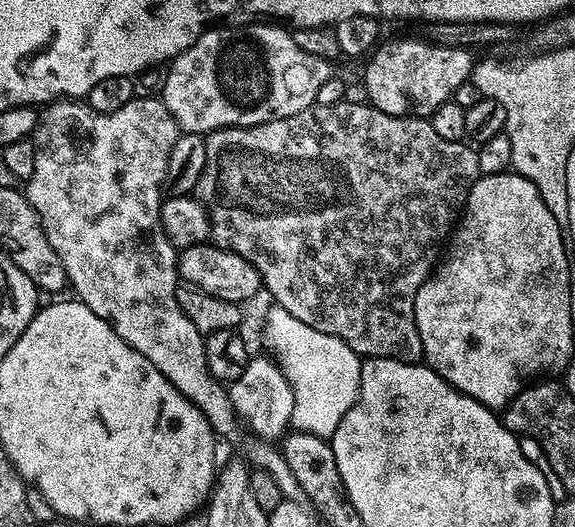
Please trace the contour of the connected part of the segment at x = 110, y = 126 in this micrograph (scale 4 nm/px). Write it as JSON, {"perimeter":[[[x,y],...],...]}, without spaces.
{"perimeter":[[[133,97],[129,103],[122,105],[122,109],[109,115],[92,110],[84,101],[53,101],[43,108],[36,124],[36,130],[30,136],[36,152],[34,153],[34,173],[26,180],[26,194],[30,205],[36,210],[42,221],[50,245],[54,245],[54,253],[58,253],[58,257],[62,257],[62,265],[68,274],[71,290],[76,290],[75,298],[88,306],[94,313],[98,313],[98,317],[102,317],[102,321],[109,323],[114,329],[114,333],[118,333],[118,337],[122,337],[122,341],[126,341],[131,347],[138,349],[138,353],[142,353],[142,357],[146,357],[146,361],[150,361],[150,365],[154,365],[154,369],[158,369],[158,373],[162,373],[162,377],[166,377],[166,381],[170,381],[170,385],[174,385],[174,389],[178,389],[178,393],[182,393],[182,397],[189,399],[203,413],[206,421],[212,426],[212,432],[217,437],[236,443],[240,439],[242,420],[236,414],[234,405],[230,401],[228,387],[210,373],[210,365],[206,361],[206,353],[204,352],[205,336],[201,335],[198,329],[194,329],[190,317],[186,317],[186,313],[182,313],[182,309],[178,305],[178,297],[176,296],[178,251],[166,237],[164,226],[160,220],[160,204],[162,202],[160,187],[162,191],[168,178],[170,153],[181,134],[170,109],[166,109],[164,100],[160,97],[154,99]]]}

